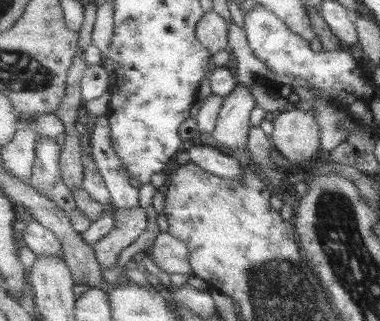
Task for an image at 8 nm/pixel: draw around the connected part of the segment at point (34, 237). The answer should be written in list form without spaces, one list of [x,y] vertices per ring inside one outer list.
[[[35,218],[26,223],[22,239],[36,256],[61,256],[65,259],[63,246],[57,240],[57,235]]]

